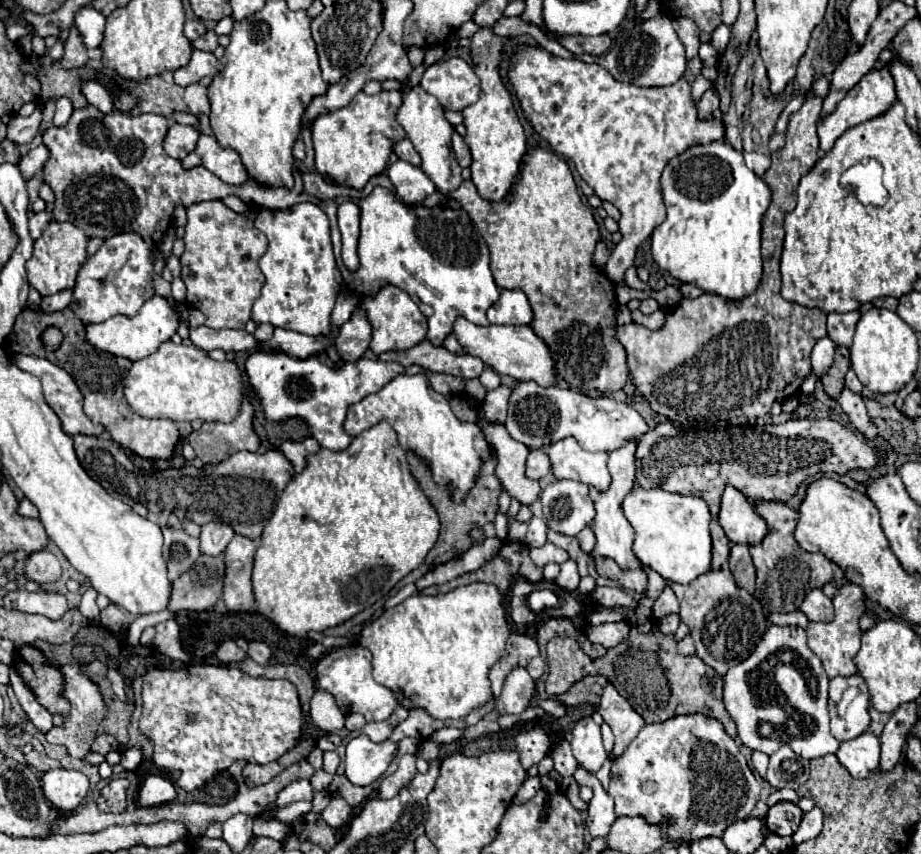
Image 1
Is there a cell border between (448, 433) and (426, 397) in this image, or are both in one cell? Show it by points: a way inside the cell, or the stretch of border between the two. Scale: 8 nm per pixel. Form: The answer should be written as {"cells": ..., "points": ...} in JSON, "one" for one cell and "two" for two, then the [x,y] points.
{"cells":"one","points":[[444,429]]}

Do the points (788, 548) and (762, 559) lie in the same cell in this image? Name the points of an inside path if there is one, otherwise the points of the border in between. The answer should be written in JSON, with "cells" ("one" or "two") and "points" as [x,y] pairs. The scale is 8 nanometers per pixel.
{"cells":"one","points":[[775,550]]}

